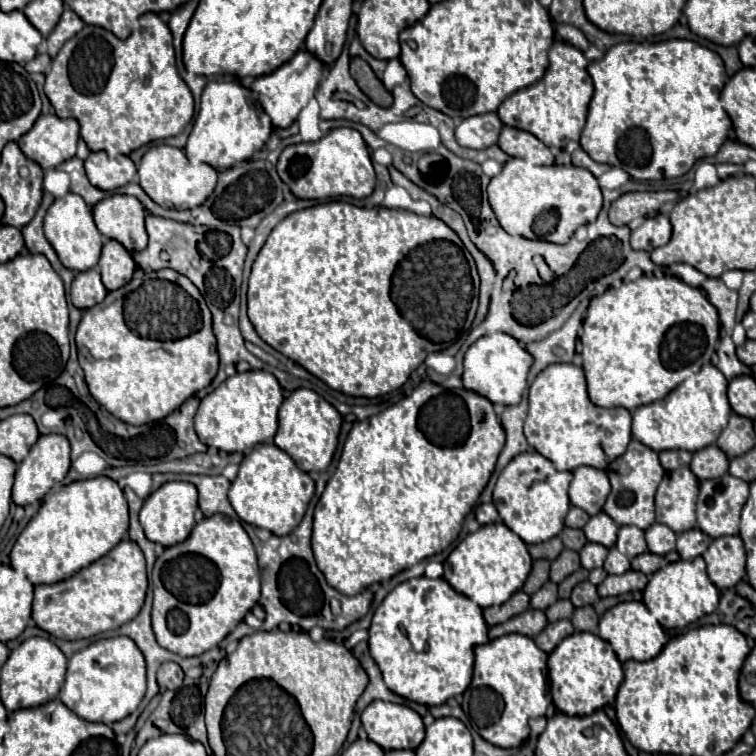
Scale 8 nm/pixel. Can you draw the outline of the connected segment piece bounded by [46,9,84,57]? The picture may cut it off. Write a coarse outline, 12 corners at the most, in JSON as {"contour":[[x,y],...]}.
{"contour":[[66,9],[46,37],[48,55],[60,47],[84,27],[84,21]]}

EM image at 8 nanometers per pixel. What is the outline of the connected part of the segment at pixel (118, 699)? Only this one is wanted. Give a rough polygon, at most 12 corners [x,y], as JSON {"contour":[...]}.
{"contour":[[130,637],[100,639],[68,659],[60,701],[112,725],[146,693]]}

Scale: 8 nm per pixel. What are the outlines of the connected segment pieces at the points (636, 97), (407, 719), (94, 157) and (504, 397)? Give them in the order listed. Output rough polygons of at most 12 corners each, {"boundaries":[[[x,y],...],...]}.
{"boundaries":[[[696,41],[590,61],[584,141],[638,181],[720,149],[724,61]],[[388,701],[362,713],[368,737],[382,749],[416,749],[422,717]],[[92,151],[84,167],[90,183],[112,191],[136,179],[126,155]],[[508,333],[472,343],[462,383],[516,405],[532,355]]]}

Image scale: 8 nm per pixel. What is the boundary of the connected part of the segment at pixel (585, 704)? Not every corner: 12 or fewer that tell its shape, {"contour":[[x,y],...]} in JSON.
{"contour":[[572,633],[548,657],[552,703],[590,715],[624,679],[612,645]]}

